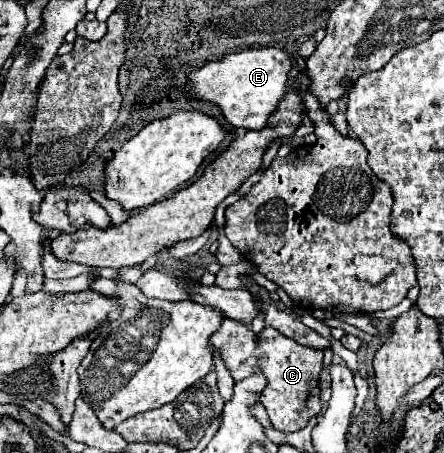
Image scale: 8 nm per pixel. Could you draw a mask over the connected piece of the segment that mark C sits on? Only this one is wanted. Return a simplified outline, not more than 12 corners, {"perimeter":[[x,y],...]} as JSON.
{"perimeter":[[228,317],[210,337],[234,381],[256,371],[274,429],[320,413],[320,349]]}

